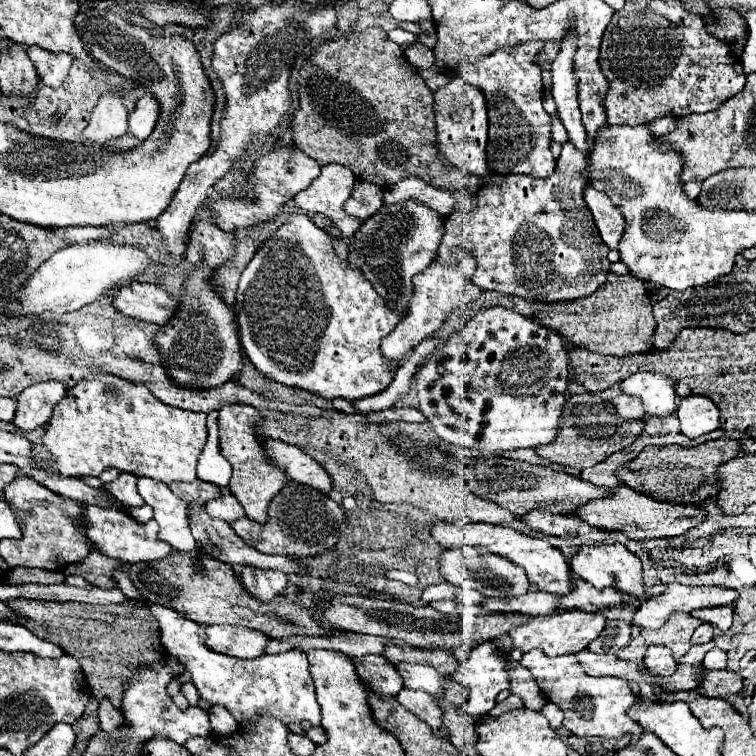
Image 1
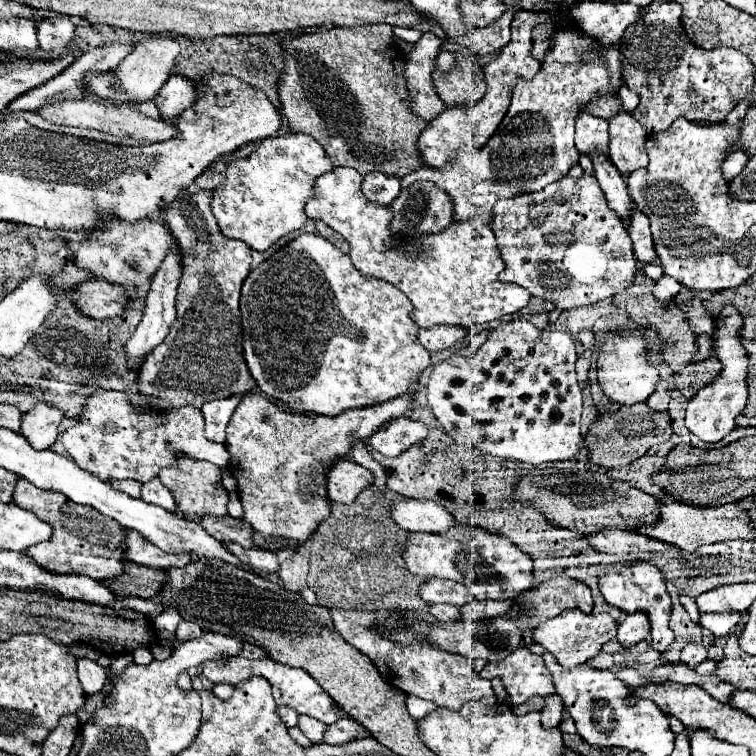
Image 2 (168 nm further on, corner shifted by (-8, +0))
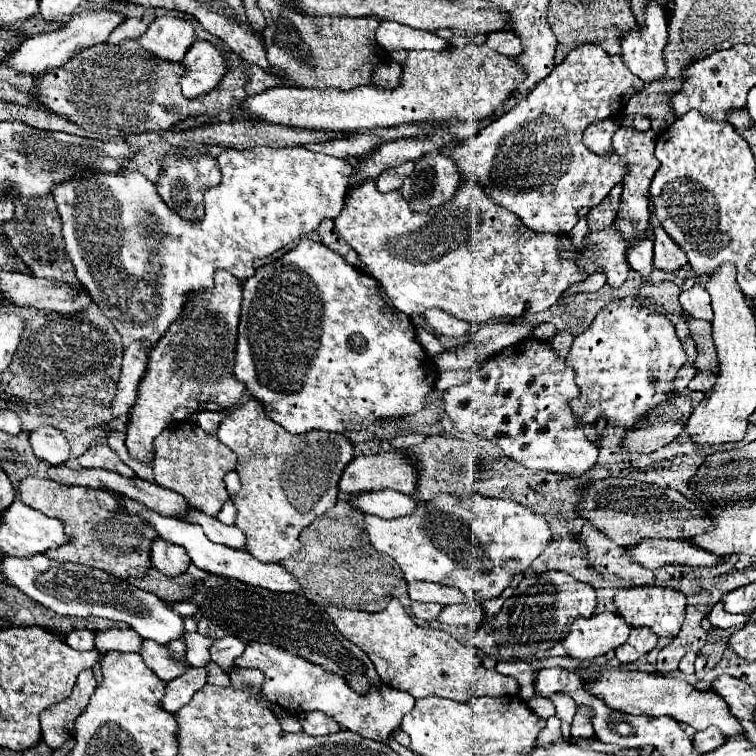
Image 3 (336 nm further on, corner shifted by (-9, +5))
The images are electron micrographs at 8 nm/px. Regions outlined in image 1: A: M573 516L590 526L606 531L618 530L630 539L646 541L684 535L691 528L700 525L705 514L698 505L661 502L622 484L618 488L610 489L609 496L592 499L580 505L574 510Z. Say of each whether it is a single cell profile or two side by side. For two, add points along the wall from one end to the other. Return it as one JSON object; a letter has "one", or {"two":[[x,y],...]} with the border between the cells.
{"A":"one"}

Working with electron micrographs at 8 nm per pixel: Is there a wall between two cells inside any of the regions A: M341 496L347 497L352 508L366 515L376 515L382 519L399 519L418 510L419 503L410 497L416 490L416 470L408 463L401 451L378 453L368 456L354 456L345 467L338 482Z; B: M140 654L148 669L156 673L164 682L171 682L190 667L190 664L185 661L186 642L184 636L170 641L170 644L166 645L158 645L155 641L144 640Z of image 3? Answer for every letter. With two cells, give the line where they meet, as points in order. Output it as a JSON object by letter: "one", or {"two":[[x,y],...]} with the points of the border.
{"A":{"two":[[409,496],[392,488],[382,488],[350,494],[347,497]]},"B":{"two":[[166,645],[168,653],[173,658],[184,661]]}}

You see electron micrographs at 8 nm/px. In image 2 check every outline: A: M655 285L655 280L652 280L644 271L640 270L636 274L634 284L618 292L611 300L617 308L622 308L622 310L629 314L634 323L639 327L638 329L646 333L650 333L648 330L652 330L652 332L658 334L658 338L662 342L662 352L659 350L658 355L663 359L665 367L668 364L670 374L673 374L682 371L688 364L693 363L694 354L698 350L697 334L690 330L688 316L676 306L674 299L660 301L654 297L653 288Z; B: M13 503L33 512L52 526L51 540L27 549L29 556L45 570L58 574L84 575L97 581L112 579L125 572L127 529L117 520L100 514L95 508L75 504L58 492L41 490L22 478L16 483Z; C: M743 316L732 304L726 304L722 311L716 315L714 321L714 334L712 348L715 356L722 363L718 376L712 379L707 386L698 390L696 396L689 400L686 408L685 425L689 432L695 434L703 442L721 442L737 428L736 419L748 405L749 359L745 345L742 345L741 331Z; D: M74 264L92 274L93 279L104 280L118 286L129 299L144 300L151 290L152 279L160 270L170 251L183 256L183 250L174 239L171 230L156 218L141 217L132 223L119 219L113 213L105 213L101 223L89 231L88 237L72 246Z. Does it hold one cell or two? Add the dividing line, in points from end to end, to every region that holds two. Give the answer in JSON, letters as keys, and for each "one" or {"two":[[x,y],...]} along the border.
{"A":"one","B":"one","C":"one","D":"one"}

